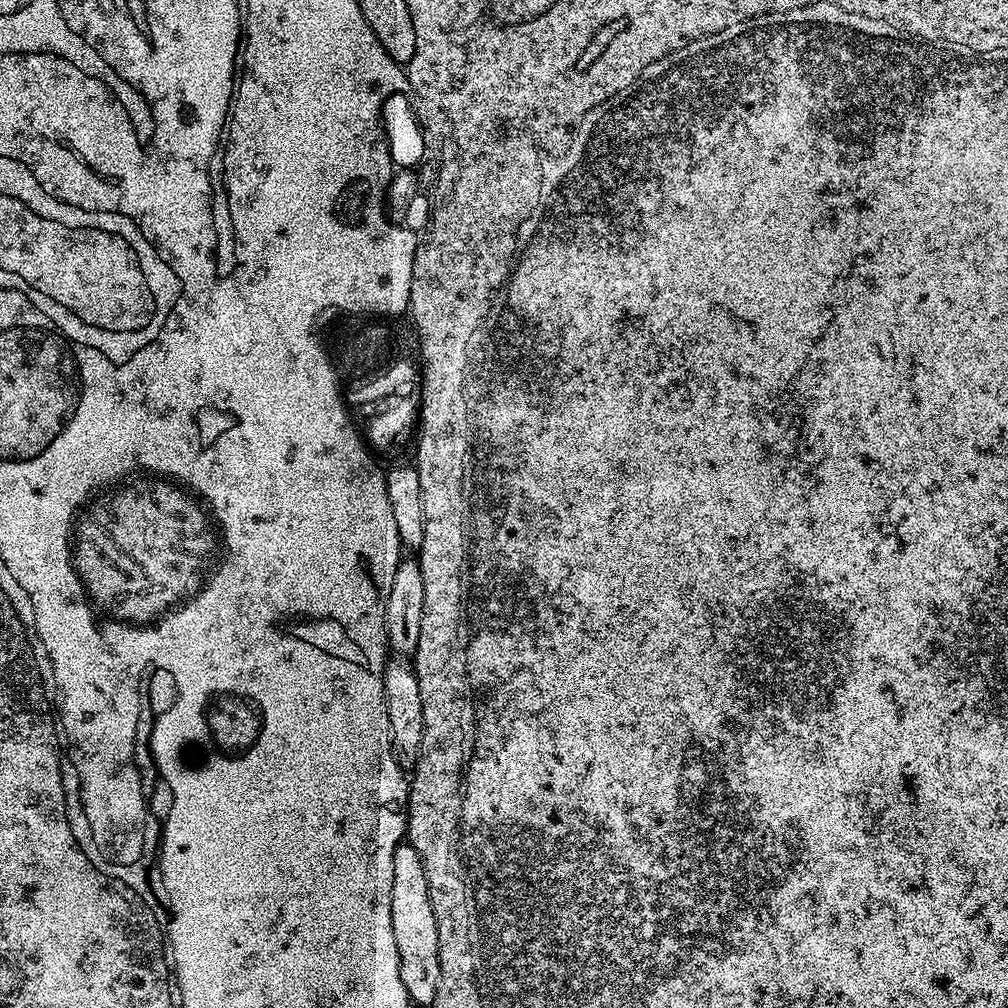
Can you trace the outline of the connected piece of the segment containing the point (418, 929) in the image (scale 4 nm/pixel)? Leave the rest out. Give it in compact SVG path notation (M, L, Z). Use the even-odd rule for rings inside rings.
M401 842L394 850L394 890L390 918L394 926L394 942L398 946L398 970L402 974L402 986L406 986L406 994L413 1005L430 1006L438 994L438 982L442 978L438 926L430 906L430 890L426 886L422 858L418 858L418 850L414 850L407 842Z

